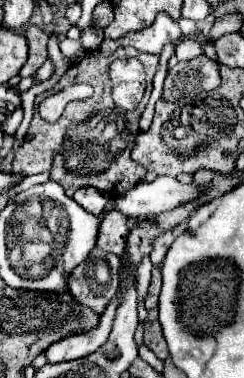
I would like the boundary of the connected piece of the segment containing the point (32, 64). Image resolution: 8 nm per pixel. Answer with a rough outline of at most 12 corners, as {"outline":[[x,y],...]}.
{"outline":[[29,27],[29,59],[19,75],[31,77],[47,61],[47,33]]}

